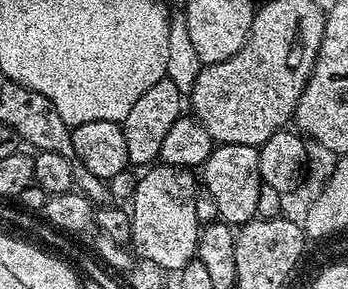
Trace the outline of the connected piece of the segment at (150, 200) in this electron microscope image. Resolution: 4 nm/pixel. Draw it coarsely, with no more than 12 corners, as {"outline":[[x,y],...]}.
{"outline":[[186,167],[142,172],[130,246],[178,273],[196,258],[197,179]]}

